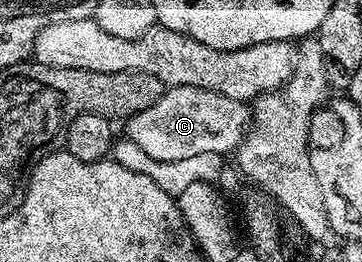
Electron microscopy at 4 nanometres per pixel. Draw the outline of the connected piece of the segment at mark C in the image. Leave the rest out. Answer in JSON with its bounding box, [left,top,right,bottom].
[126,86,249,161]

